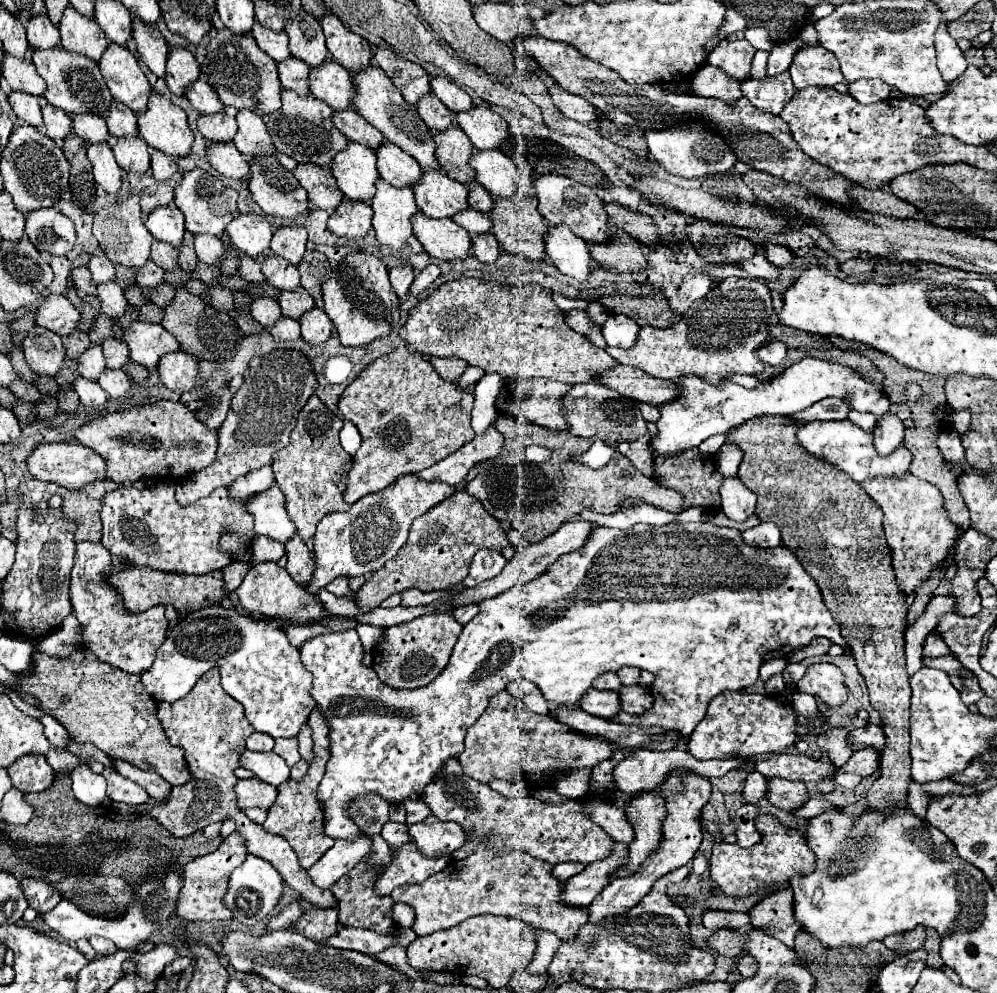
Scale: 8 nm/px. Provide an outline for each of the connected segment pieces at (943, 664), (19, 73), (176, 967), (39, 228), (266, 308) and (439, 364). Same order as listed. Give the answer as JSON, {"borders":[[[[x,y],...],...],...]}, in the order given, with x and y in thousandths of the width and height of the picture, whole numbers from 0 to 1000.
{"borders":[[[[949,660],[949,662],[941,662],[941,664],[927,664],[927,670],[931,672],[939,672],[949,676],[951,680],[959,680],[959,682],[969,682],[971,678],[975,678],[971,672],[967,672],[957,660]]],[[[4,55],[2,76],[12,90],[30,94],[34,98],[44,98],[44,94],[46,94],[46,84],[36,74],[36,67],[32,63],[26,63],[12,55]]],[[[179,964],[177,968],[173,968],[173,972],[169,972],[169,976],[164,976],[164,982],[171,984],[173,980],[183,980],[187,978],[187,974],[193,970],[193,964]]],[[[38,210],[26,219],[26,239],[40,253],[66,259],[76,247],[72,223],[56,210]]],[[[261,299],[253,305],[253,319],[267,331],[271,331],[281,319],[283,319],[283,311],[281,307],[271,301],[271,299]]],[[[447,360],[447,362],[431,362],[431,366],[433,366],[433,370],[437,372],[437,376],[445,382],[445,384],[451,384],[451,386],[457,386],[461,380],[463,380],[463,376],[465,376],[465,372],[469,370],[469,366],[467,364],[463,364],[463,362],[457,362],[457,360]]]]}

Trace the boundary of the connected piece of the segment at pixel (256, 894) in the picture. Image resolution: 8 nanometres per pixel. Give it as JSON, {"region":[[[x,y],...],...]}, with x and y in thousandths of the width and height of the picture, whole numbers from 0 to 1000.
{"region":[[[247,861],[245,869],[241,873],[237,873],[231,881],[229,887],[229,897],[225,901],[225,911],[233,917],[235,925],[243,932],[257,932],[261,930],[265,923],[269,923],[269,919],[273,917],[273,913],[279,909],[281,901],[283,901],[283,883],[277,877],[277,873],[273,873],[269,867],[257,863],[257,861]]]}

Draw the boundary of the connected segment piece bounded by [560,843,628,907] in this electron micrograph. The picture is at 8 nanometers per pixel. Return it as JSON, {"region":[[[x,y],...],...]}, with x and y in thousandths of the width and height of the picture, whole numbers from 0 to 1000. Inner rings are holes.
{"region":[[[618,849],[618,855],[614,855],[614,863],[588,871],[584,879],[572,883],[566,889],[562,905],[572,913],[590,913],[596,907],[596,903],[602,899],[602,895],[610,891],[610,879],[614,879],[618,871],[626,871],[624,867],[628,861],[630,861],[630,853]]]}

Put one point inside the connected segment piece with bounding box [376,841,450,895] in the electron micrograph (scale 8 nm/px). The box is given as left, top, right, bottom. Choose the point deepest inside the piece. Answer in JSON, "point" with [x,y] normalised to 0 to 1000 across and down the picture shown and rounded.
{"point":[410,872]}

